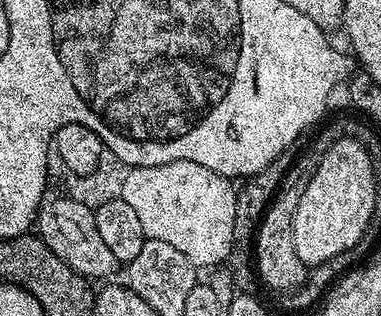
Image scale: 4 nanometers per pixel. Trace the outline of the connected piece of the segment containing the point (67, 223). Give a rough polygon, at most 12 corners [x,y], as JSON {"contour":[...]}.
{"contour":[[47,200],[36,233],[81,277],[110,279],[120,262],[95,210]]}

